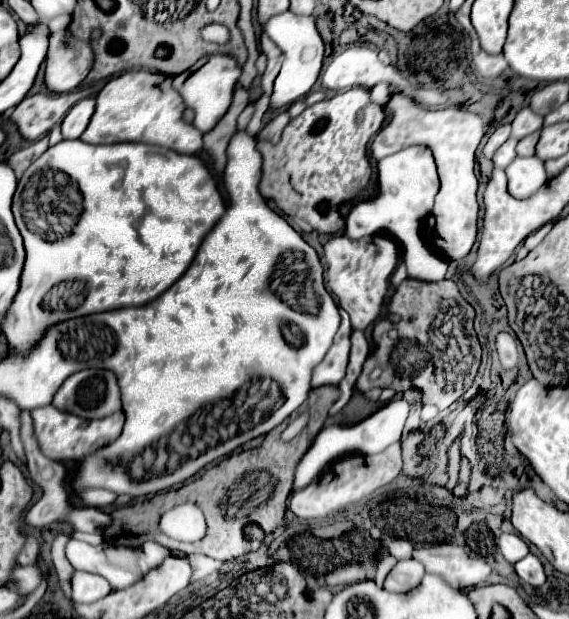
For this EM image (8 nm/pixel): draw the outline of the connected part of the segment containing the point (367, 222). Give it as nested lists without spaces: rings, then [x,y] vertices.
[[[415,145],[399,153],[393,153],[379,161],[379,195],[373,201],[357,203],[345,225],[345,235],[353,241],[375,233],[389,233],[403,245],[403,263],[407,265],[407,275],[419,281],[441,281],[445,279],[448,261],[437,257],[421,237],[421,219],[433,209],[435,193],[439,191],[439,177],[435,159],[429,147]]]

